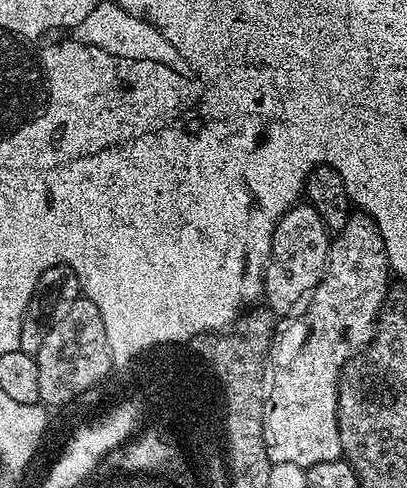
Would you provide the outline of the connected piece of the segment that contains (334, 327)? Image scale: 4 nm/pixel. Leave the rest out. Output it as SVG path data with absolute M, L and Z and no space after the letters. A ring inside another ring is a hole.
M362 212L352 213L350 220L345 224L345 228L341 228L331 238L331 248L327 251L327 268L323 272L323 278L317 284L317 288L311 291L306 299L305 307L307 311L296 320L292 326L287 326L278 331L277 340L281 348L279 356L275 359L275 365L272 368L272 384L267 390L267 407L263 409L263 435L265 436L265 452L269 456L272 464L297 464L304 468L313 464L325 464L329 460L337 460L343 458L343 449L341 448L341 432L337 428L337 402L339 400L339 384L341 380L333 380L333 378L344 377L343 365L354 356L358 350L366 351L371 345L372 338L375 337L375 324L379 321L381 311L384 309L385 303L389 297L387 291L387 274L389 278L389 267L387 265L387 253L385 252L385 244L381 240L381 232L377 228L377 224L368 214ZM323 372L327 376L327 372L331 374L331 382L329 384L315 384L315 376L321 376L323 380Z

